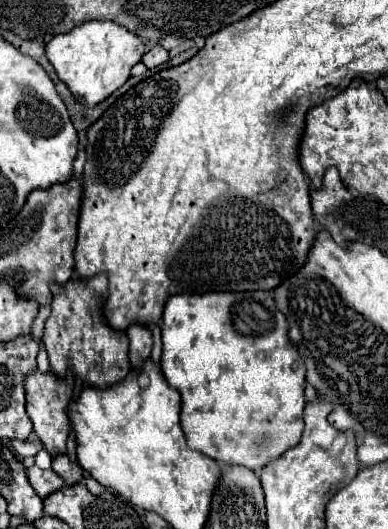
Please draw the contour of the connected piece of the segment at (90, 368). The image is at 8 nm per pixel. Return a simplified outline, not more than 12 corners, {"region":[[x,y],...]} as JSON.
{"region":[[108,276],[52,284],[42,342],[50,370],[96,388],[128,372],[108,326]]}

